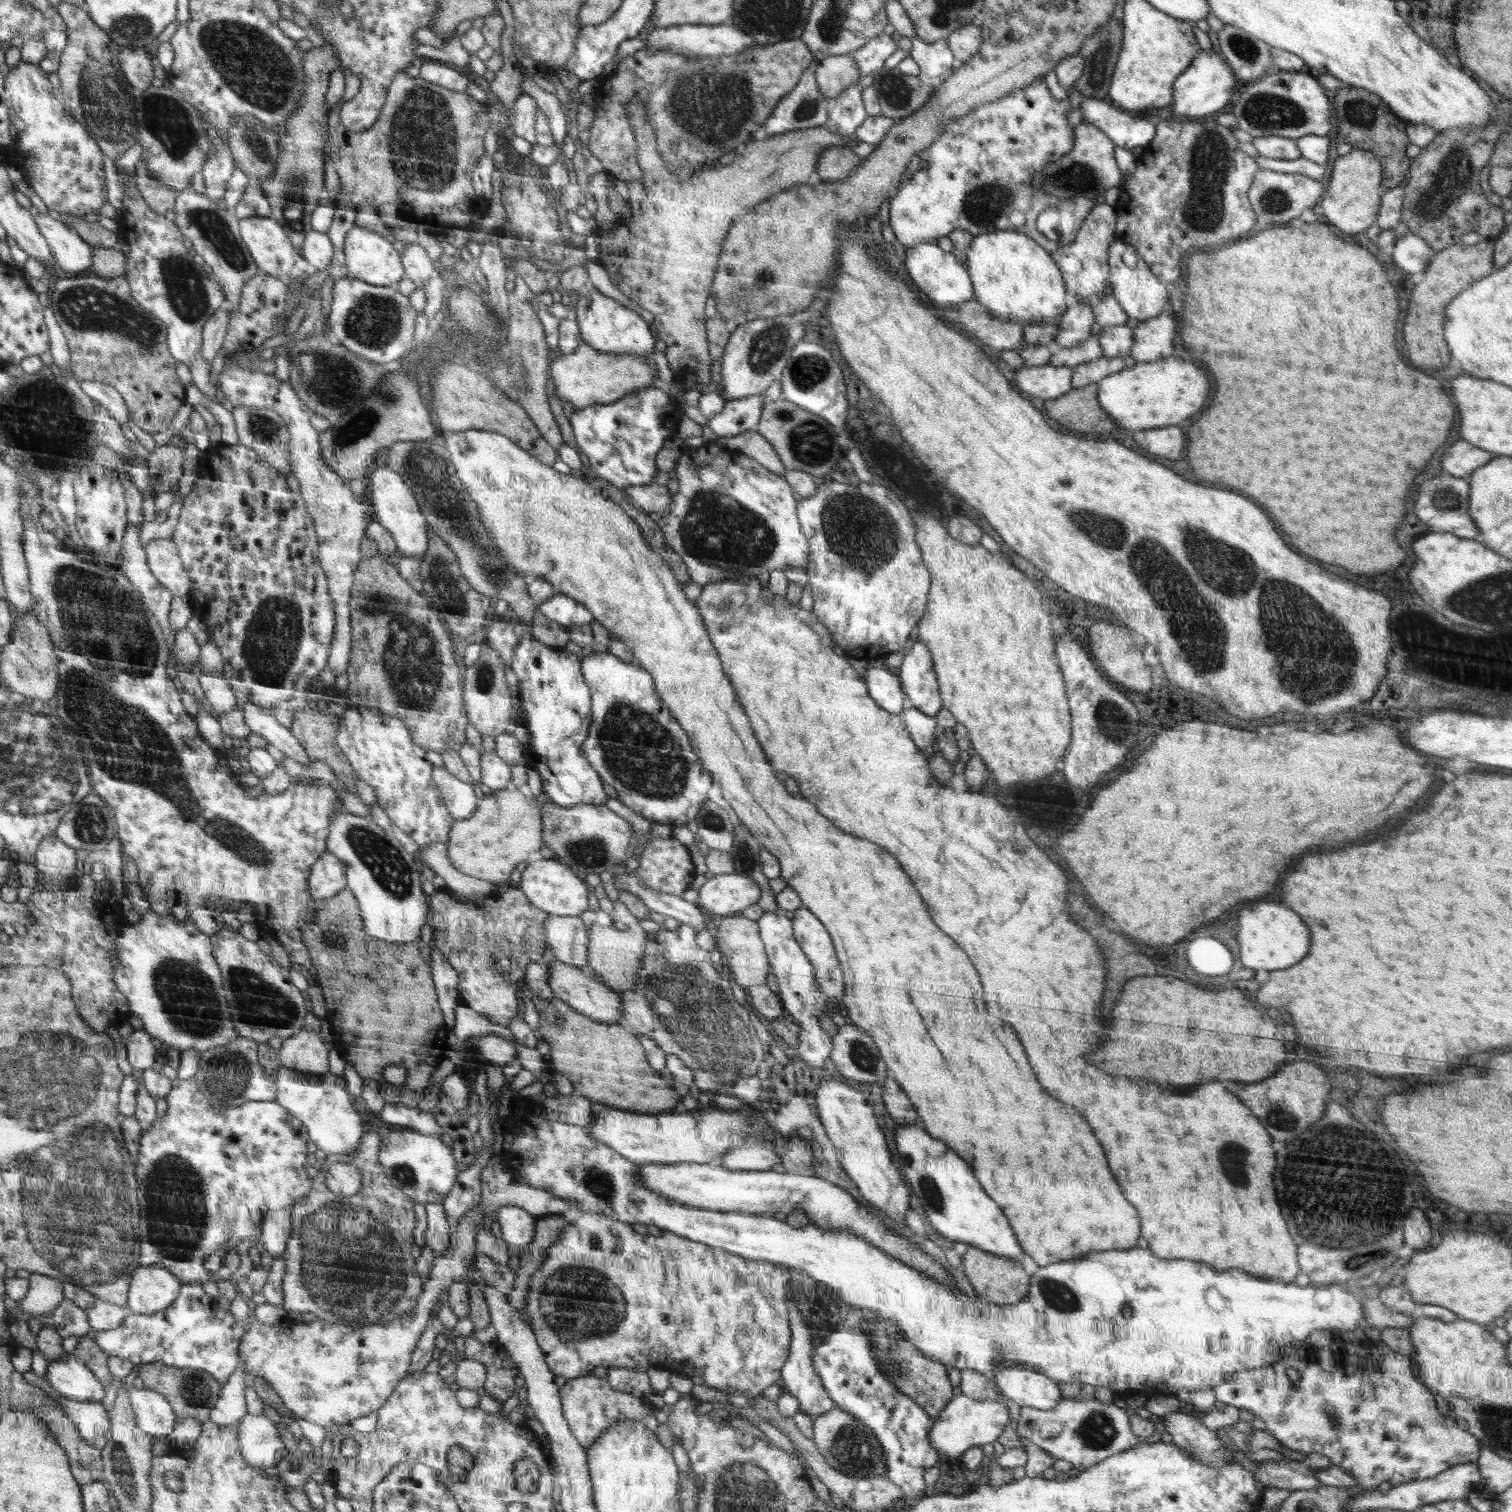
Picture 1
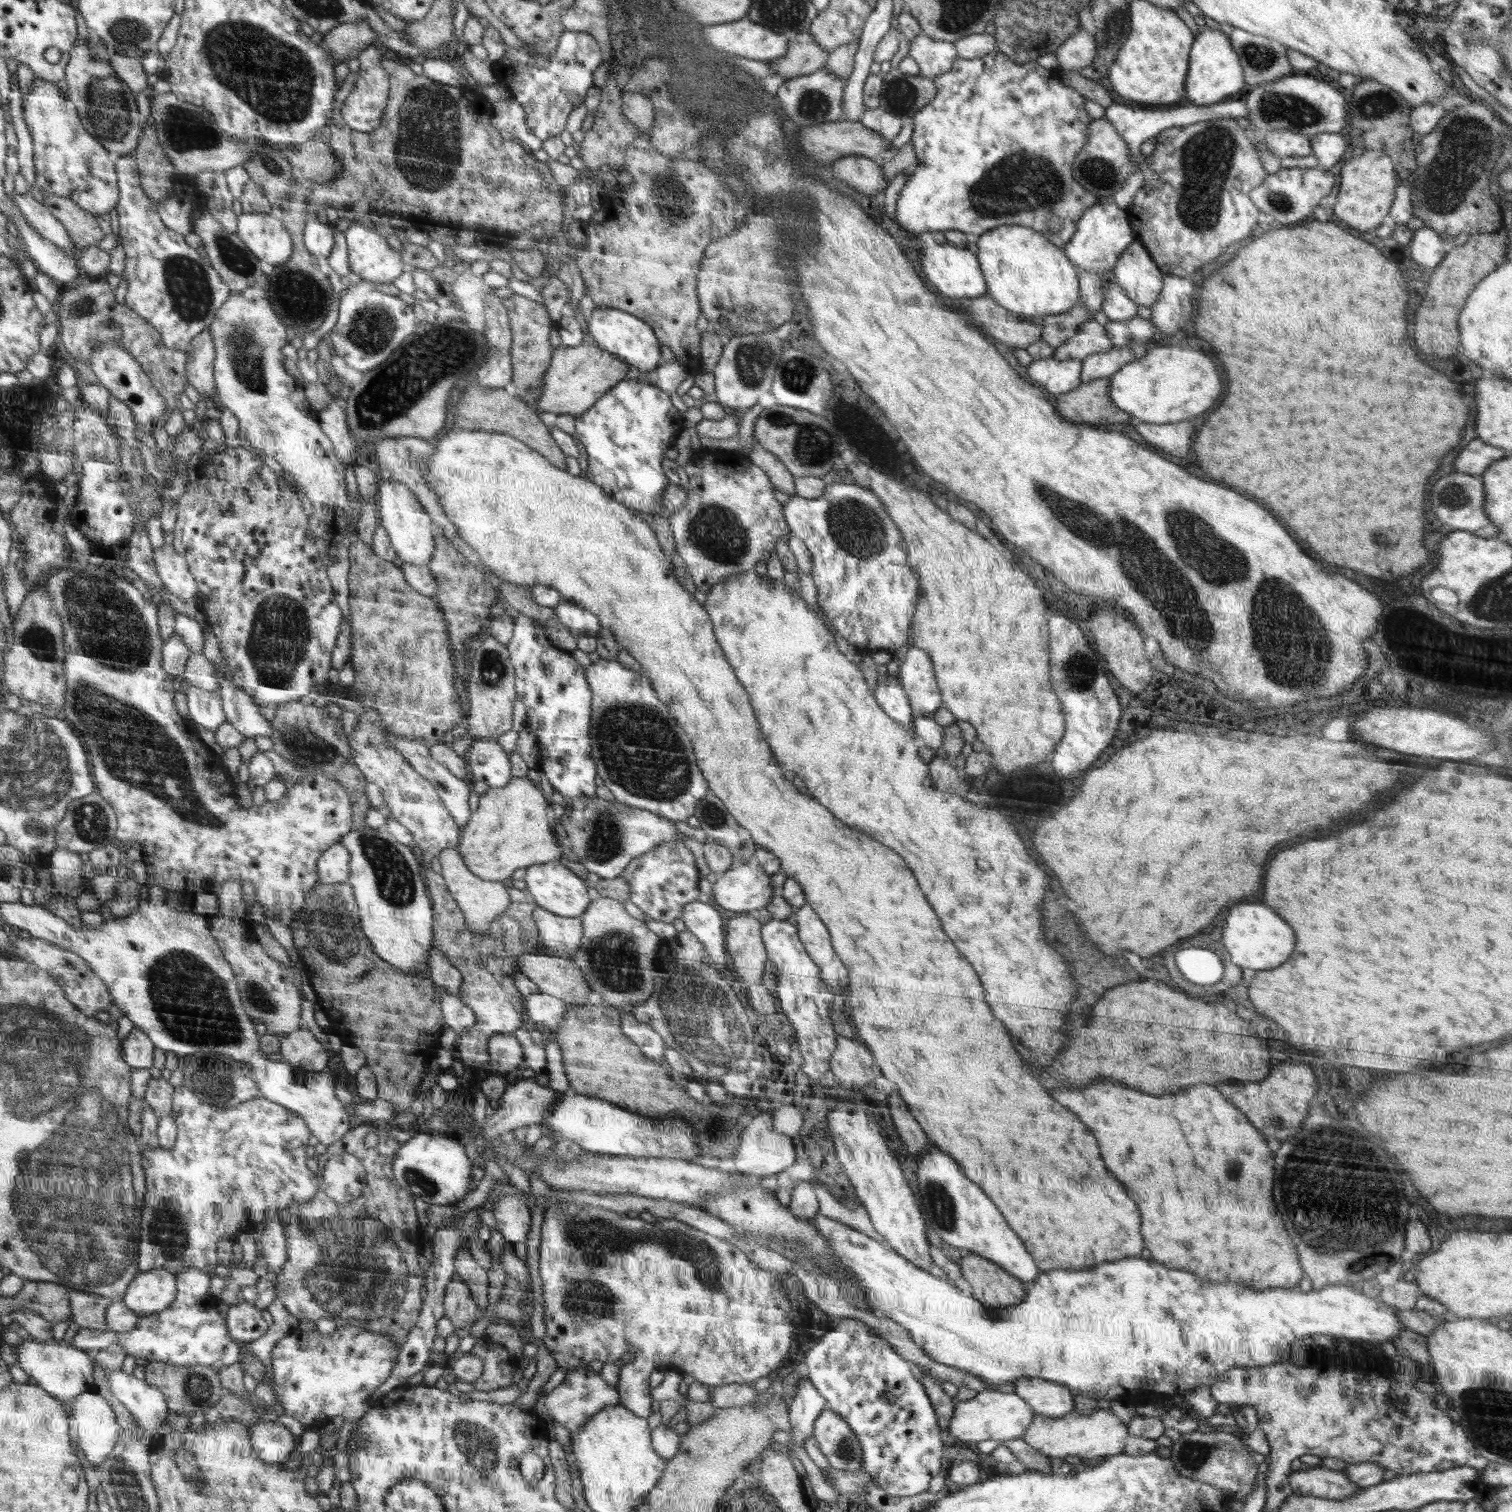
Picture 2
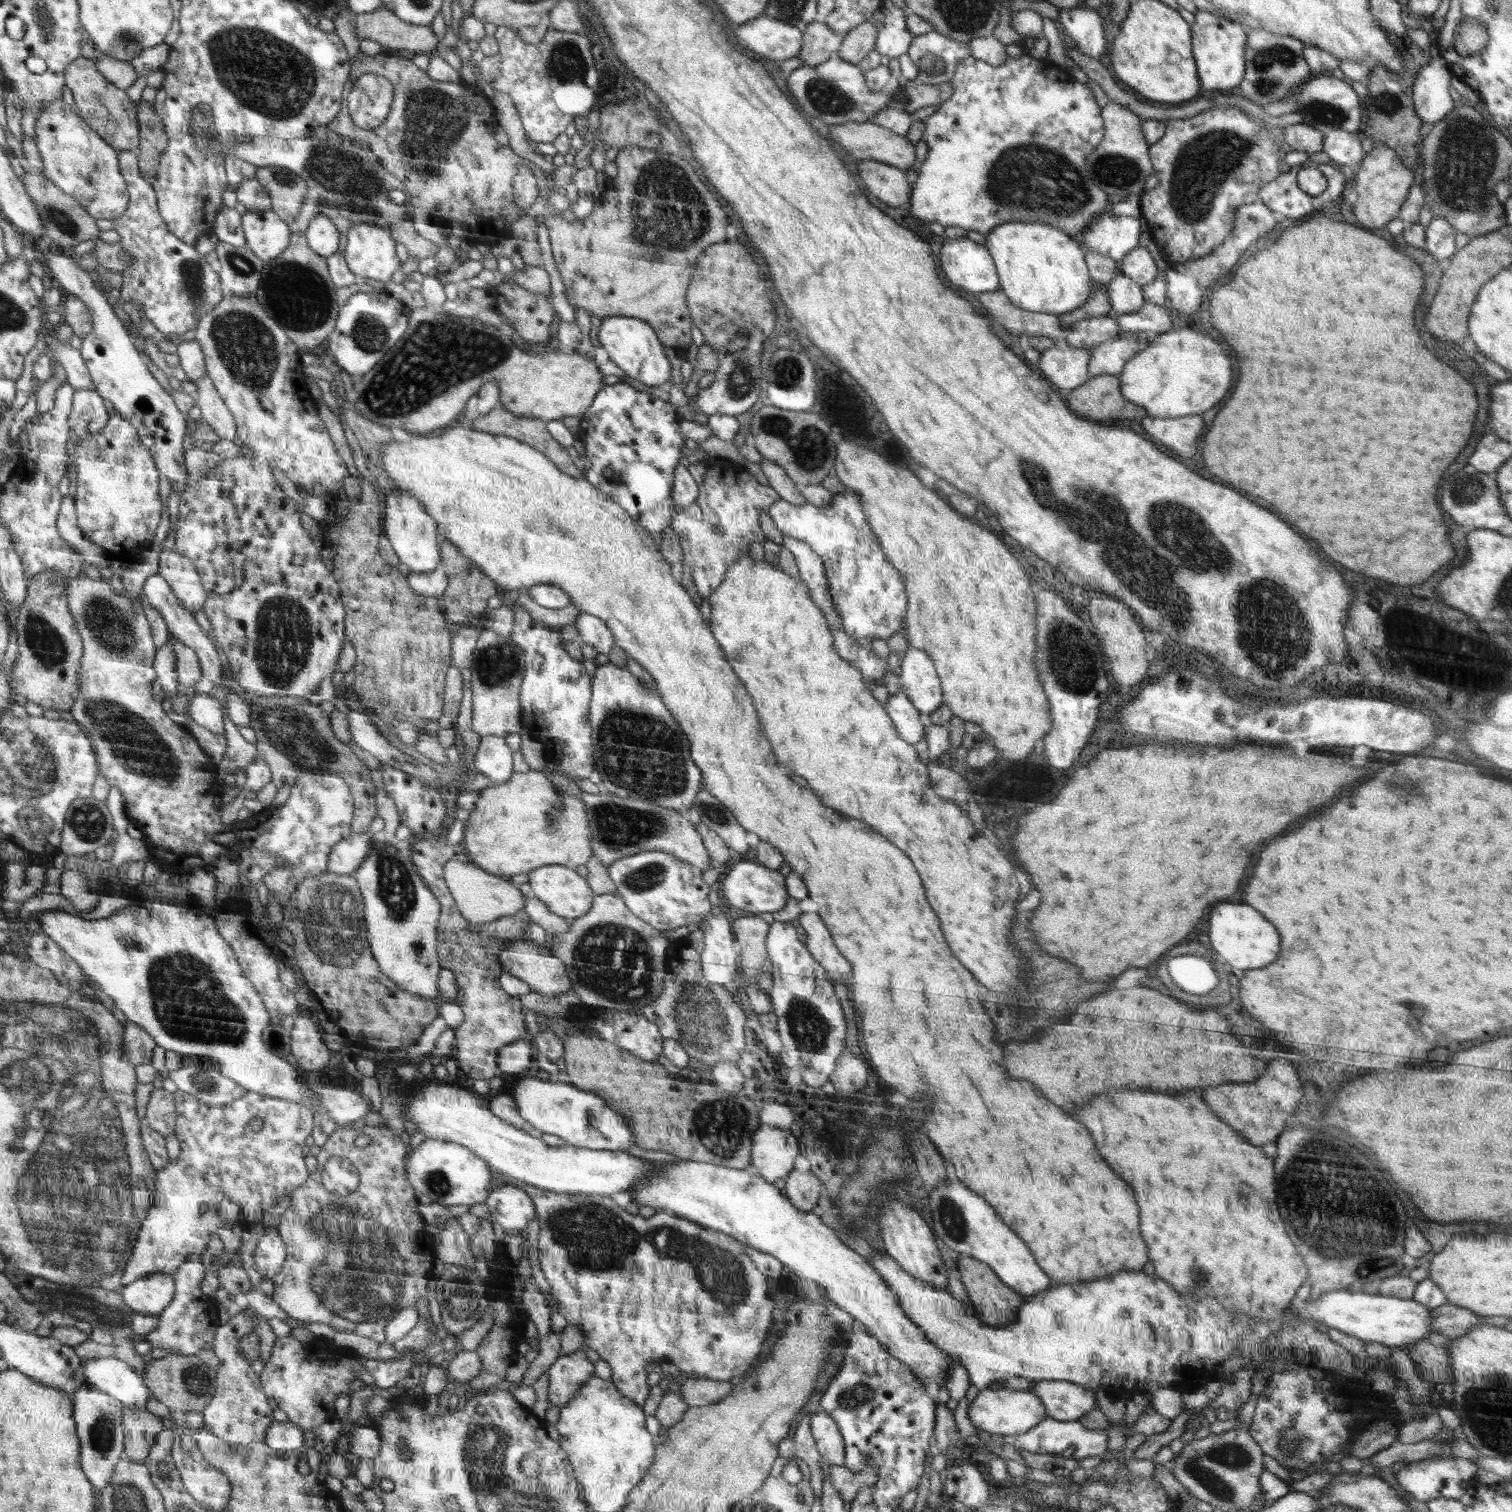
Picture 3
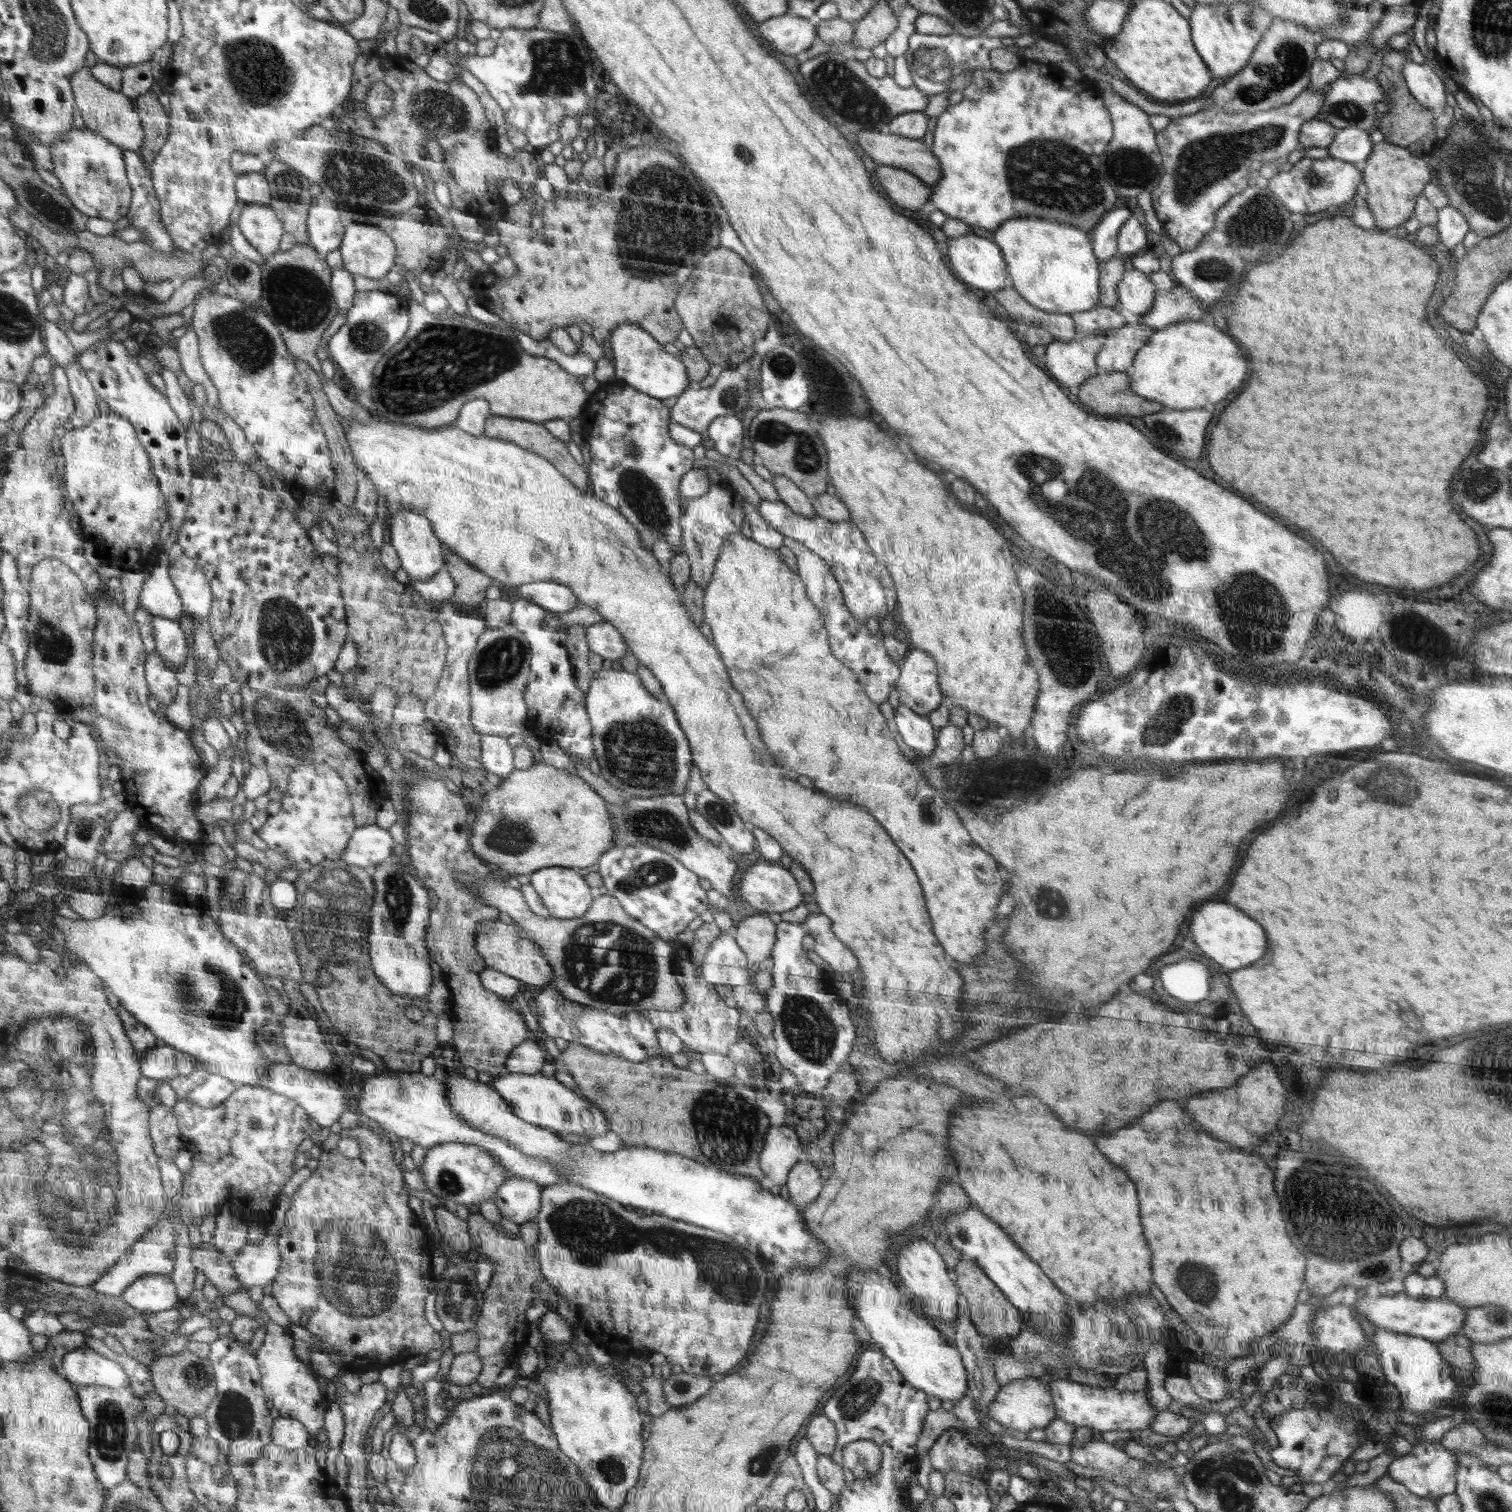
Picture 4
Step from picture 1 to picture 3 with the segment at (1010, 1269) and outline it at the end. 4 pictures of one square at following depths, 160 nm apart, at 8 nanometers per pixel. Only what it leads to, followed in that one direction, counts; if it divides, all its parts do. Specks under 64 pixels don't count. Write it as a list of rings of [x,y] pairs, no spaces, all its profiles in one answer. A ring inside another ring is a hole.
[[[962,1256],[958,1261],[957,1269],[960,1271],[962,1284],[969,1294],[969,1300],[983,1322],[992,1326],[1003,1326],[1007,1322],[1014,1321],[1016,1312],[1024,1304],[1024,1298],[1003,1282],[989,1264],[974,1257]]]

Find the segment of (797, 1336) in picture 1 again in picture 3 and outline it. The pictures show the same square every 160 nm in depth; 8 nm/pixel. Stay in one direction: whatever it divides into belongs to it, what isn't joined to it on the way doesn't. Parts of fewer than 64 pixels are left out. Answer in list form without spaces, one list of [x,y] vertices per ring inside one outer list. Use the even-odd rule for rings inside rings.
[[[803,1416],[794,1432],[793,1440],[795,1445],[795,1456],[803,1464],[809,1466],[811,1487],[813,1488],[814,1496],[817,1496],[822,1494],[823,1489],[823,1474],[820,1462],[824,1460],[824,1458],[818,1452],[810,1423],[811,1416]]]

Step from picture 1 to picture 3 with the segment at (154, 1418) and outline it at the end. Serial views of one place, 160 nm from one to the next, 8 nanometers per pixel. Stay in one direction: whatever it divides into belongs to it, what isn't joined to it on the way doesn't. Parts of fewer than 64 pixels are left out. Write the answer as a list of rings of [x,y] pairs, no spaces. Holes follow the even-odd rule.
[[[114,1356],[91,1358],[86,1361],[85,1367],[91,1386],[109,1392],[126,1407],[147,1410],[153,1389],[147,1384],[145,1375],[134,1365]]]

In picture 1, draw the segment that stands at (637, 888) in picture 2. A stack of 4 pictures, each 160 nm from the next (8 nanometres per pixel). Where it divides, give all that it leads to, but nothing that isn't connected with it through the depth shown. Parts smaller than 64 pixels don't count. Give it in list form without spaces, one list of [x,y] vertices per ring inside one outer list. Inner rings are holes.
[[[673,836],[652,839],[645,845],[635,873],[648,888],[680,896],[696,876],[686,847]]]

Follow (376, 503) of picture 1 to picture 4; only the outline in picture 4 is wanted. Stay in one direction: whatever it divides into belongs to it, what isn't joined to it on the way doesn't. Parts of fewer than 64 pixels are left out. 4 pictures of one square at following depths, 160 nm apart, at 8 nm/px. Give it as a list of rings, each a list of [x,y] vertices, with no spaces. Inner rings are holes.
[[[394,511],[390,522],[392,534],[390,545],[396,550],[401,568],[408,573],[411,579],[422,580],[422,582],[433,579],[442,568],[442,564],[445,564],[445,558],[442,558],[442,552],[440,552],[442,542],[438,540],[433,531],[429,517],[414,511]]]

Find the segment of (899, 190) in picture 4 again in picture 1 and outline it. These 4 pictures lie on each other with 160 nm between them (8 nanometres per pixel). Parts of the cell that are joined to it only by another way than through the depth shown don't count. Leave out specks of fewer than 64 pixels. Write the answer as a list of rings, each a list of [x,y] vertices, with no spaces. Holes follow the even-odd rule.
[[[831,146],[818,157],[814,174],[818,174],[822,181],[845,179],[863,162],[864,158],[856,155],[848,146]]]

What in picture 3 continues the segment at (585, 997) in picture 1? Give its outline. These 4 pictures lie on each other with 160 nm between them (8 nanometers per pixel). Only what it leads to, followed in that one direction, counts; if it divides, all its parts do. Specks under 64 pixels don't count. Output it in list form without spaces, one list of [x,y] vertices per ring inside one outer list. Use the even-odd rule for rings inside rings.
[[[515,940],[509,942],[509,945],[499,952],[499,959],[504,972],[523,980],[532,991],[537,993],[546,996],[562,995],[573,987],[573,981],[569,979],[568,969],[564,961],[553,954],[548,955],[548,952],[544,952],[541,946],[532,943],[532,941],[518,942]]]

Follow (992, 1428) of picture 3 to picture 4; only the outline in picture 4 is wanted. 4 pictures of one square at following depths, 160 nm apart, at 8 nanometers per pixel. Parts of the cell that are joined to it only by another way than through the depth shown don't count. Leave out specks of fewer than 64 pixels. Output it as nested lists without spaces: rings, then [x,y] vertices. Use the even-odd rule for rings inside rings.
[[[1028,1377],[1009,1382],[998,1391],[996,1398],[987,1408],[987,1416],[998,1424],[1004,1424],[1008,1428],[1028,1433],[1033,1428],[1044,1428],[1057,1418],[1057,1409],[1053,1398],[1050,1398],[1048,1386],[1040,1384],[1038,1378]]]

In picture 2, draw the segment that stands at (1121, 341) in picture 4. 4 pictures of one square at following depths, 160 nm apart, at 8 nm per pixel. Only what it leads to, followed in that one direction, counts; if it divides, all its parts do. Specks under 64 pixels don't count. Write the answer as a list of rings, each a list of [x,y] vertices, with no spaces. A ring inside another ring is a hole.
[[[1129,344],[1128,346],[1112,347],[1108,352],[1100,352],[1087,356],[1083,360],[1082,382],[1109,378],[1116,375],[1123,366],[1138,360],[1147,354],[1145,345]]]

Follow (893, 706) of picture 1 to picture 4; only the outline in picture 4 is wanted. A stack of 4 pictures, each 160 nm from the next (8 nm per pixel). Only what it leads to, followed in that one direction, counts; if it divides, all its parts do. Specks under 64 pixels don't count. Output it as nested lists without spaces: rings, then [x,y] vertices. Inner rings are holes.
[[[901,704],[895,710],[894,720],[903,742],[911,749],[922,752],[922,756],[930,758],[937,743],[937,728],[927,715],[916,714]]]

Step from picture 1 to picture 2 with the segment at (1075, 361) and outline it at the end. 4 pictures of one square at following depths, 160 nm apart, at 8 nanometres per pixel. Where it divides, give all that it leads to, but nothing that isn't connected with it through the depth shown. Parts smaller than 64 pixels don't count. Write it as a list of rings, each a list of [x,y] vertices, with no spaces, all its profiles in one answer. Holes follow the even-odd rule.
[[[1092,318],[1079,326],[1075,336],[1057,347],[1053,357],[1058,360],[1075,358],[1083,361],[1087,356],[1108,352],[1112,347],[1113,344],[1105,326],[1100,325]]]

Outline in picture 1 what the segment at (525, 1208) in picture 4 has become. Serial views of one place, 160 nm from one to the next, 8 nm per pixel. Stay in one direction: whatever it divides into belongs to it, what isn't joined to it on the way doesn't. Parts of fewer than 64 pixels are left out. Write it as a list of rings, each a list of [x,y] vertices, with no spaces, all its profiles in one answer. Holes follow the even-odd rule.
[[[516,1205],[500,1207],[496,1213],[501,1226],[501,1238],[509,1245],[510,1255],[522,1255],[524,1248],[532,1242],[532,1236],[535,1235],[534,1216]]]

